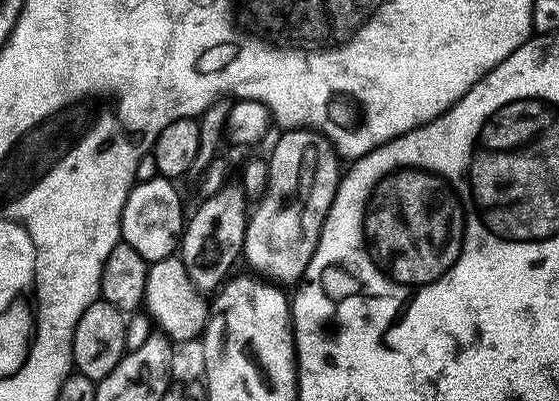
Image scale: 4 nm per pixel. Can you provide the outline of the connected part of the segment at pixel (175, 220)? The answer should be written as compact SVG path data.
M160 176L137 182L127 196L127 204L121 213L122 239L150 264L174 257L182 239L187 216L181 212L181 194L173 186L176 185L170 179Z

